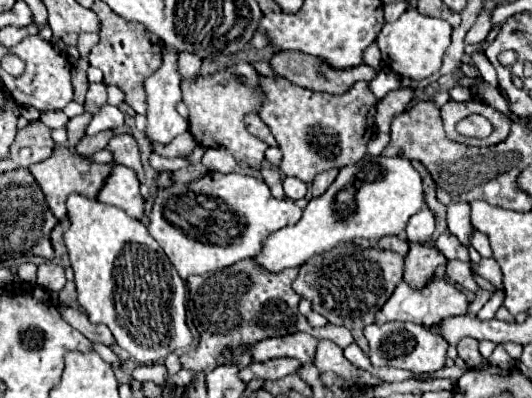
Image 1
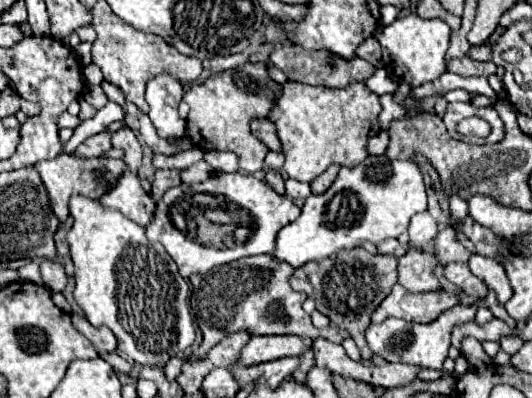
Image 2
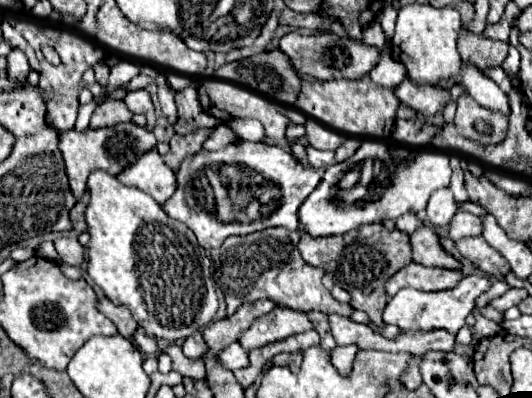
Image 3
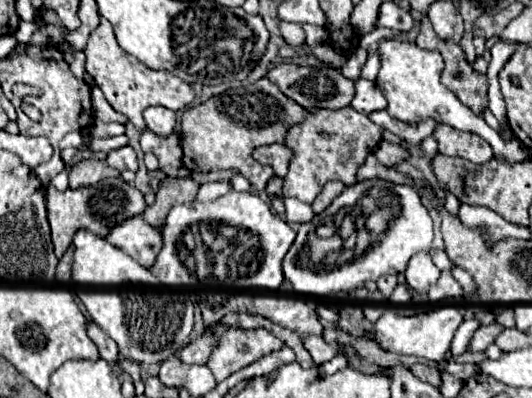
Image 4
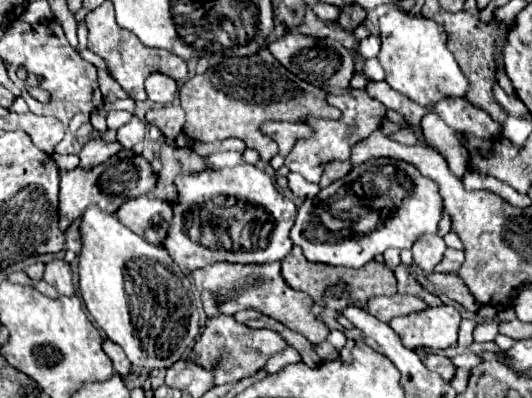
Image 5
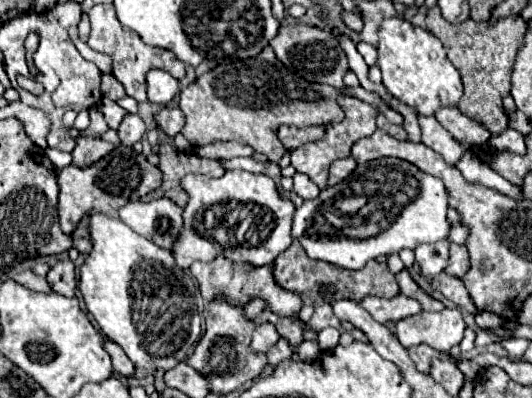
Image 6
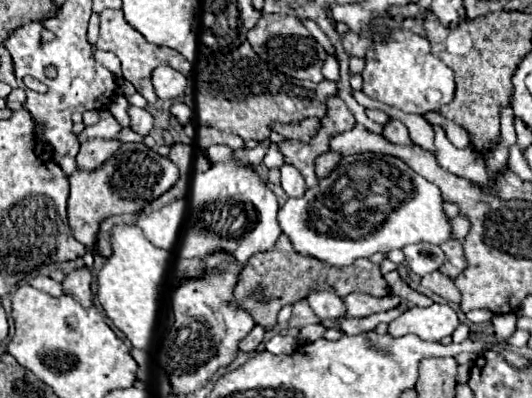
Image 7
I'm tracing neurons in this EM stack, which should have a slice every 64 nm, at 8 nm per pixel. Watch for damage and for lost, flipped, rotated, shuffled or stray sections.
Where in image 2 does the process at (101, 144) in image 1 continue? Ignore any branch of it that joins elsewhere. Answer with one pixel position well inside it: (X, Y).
(98, 146)

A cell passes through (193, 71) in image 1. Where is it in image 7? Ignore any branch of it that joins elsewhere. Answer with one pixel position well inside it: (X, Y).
(138, 58)

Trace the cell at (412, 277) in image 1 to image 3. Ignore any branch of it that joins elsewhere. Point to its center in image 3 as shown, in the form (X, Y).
(427, 252)

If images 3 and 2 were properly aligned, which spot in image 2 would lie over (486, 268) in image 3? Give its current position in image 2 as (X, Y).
(468, 297)

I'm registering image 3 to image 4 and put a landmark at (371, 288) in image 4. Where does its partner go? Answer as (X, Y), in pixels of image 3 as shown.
(391, 230)

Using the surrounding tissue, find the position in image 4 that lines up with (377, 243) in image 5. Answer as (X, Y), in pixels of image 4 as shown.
(372, 272)

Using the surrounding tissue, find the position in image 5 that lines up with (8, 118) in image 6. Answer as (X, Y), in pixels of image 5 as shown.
(16, 126)

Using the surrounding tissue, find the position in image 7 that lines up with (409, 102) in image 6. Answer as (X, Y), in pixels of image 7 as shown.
(395, 101)

